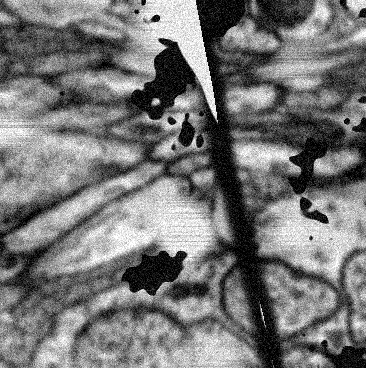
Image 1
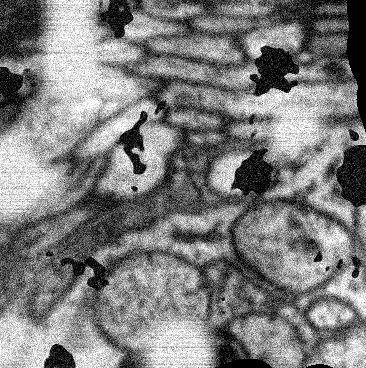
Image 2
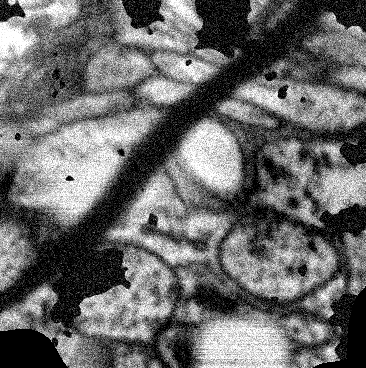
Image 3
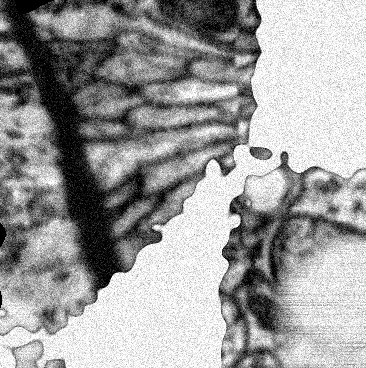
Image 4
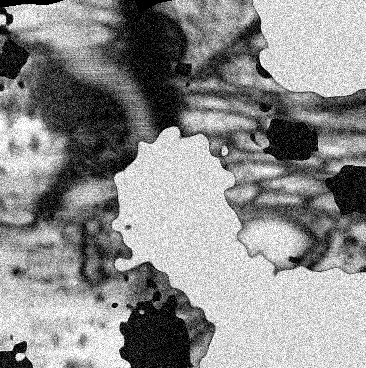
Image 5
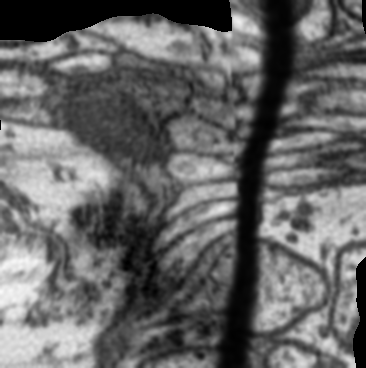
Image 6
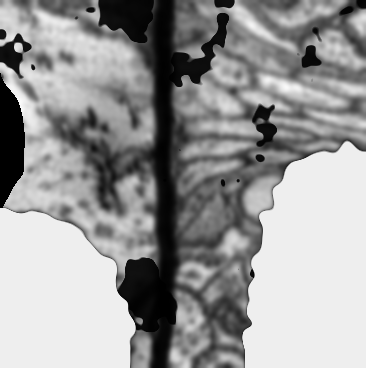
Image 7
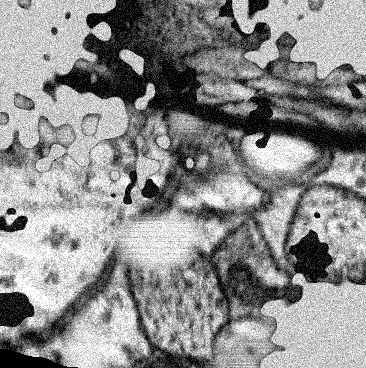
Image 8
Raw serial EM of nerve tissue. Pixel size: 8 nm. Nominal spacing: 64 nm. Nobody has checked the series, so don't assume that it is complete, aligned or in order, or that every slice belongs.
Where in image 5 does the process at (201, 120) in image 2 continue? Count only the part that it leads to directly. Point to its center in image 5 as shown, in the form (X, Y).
(306, 187)

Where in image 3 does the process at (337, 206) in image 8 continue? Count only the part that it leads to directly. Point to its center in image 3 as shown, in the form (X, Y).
(275, 261)

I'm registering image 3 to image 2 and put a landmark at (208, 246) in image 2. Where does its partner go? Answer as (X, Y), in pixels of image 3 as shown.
(187, 254)

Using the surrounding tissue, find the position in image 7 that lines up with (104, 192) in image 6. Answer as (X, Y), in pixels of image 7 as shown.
(140, 119)

